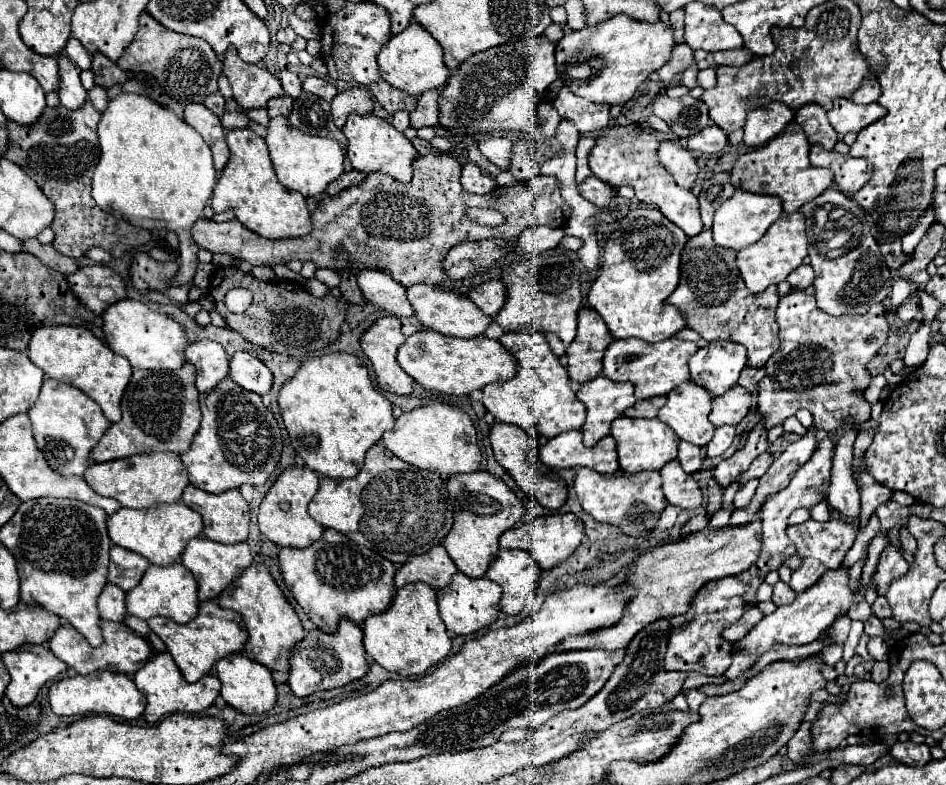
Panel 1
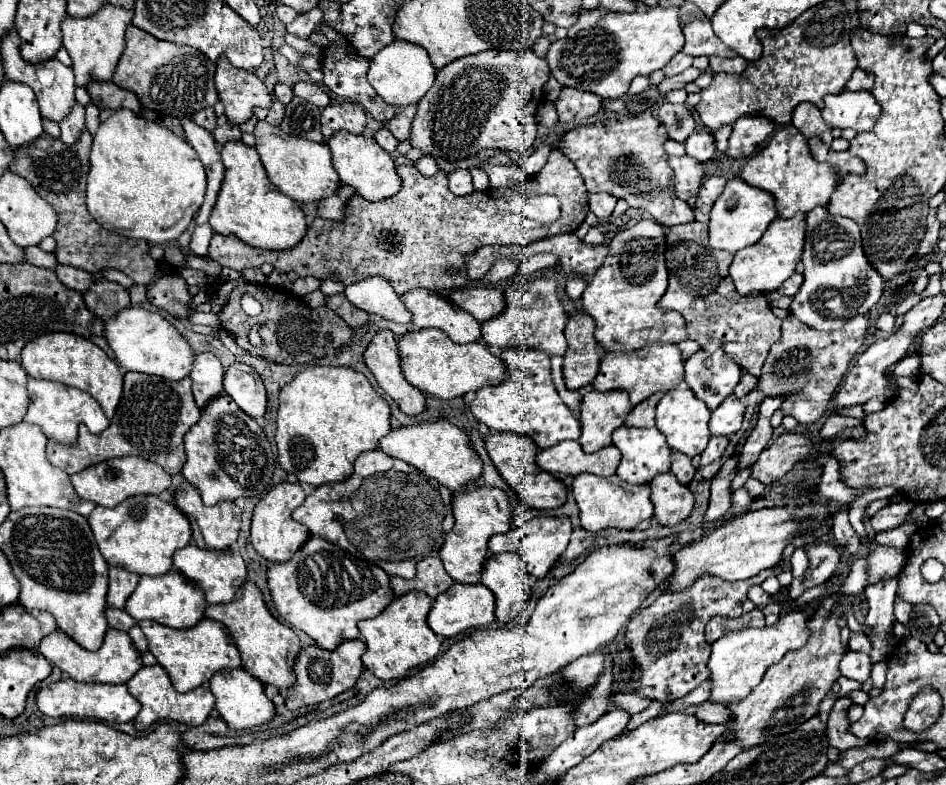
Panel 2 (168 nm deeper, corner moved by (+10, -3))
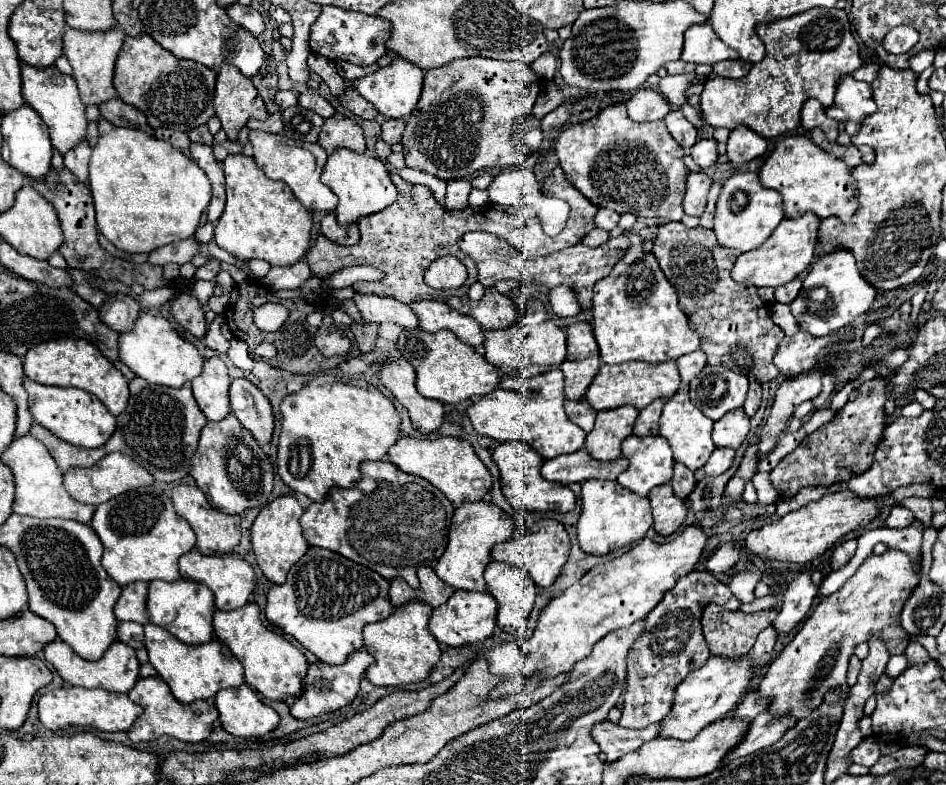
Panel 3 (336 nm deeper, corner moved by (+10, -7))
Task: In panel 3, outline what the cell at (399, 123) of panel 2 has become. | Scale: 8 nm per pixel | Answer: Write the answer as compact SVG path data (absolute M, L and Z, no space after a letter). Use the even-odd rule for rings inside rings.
M388 118L382 122L382 140L388 144L398 144L402 140L402 132L406 122L402 118Z

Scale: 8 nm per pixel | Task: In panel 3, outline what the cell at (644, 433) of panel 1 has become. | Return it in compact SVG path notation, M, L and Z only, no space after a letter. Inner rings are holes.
M628 436L622 442L622 456L628 458L630 466L618 476L618 482L636 492L648 496L654 486L666 484L672 478L672 450L664 436Z

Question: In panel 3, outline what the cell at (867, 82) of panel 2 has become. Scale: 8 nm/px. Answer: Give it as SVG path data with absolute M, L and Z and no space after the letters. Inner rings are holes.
M868 62L868 64L864 64L862 68L858 68L858 70L852 74L852 78L870 84L870 82L876 78L876 74L878 74L878 64L876 64L876 62Z

